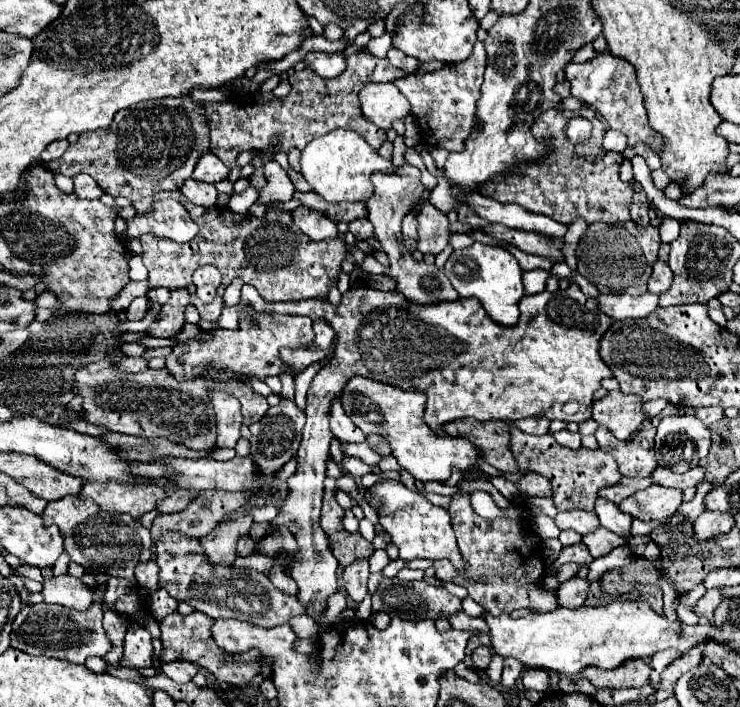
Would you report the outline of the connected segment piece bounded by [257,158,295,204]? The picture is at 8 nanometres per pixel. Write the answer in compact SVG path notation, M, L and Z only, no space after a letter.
M271 158L265 162L263 168L265 168L265 176L267 176L267 186L259 194L257 202L267 204L271 200L281 200L281 202L291 200L291 194L295 192L295 188L293 188L293 182L289 180L287 172L279 166L279 162L275 158Z

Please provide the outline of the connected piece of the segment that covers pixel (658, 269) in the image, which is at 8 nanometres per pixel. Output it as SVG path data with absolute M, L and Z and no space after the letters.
M657 260L653 264L653 274L649 278L649 290L653 294L663 294L663 292L667 292L667 288L671 288L671 284L673 284L671 268L667 266L667 262Z

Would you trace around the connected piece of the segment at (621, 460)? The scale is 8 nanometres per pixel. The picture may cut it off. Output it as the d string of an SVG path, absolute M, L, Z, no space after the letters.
M599 426L595 432L599 448L609 452L623 476L649 476L657 468L655 452L653 452L653 438L655 428L647 426L637 432L633 440L617 440L613 432Z

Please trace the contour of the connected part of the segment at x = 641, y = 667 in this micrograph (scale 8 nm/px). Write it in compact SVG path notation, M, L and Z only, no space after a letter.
M629 660L623 668L613 670L583 668L581 676L597 688L639 688L649 682L649 672L651 668L643 660Z

